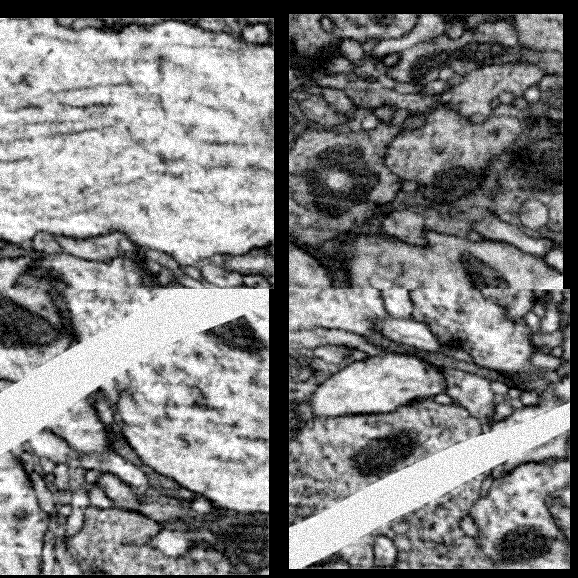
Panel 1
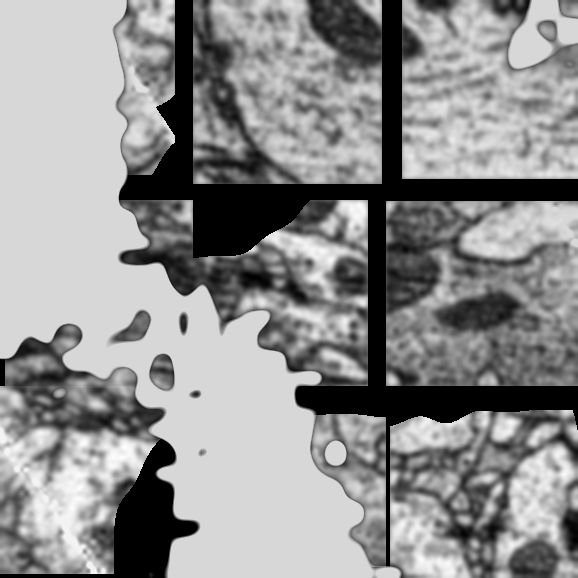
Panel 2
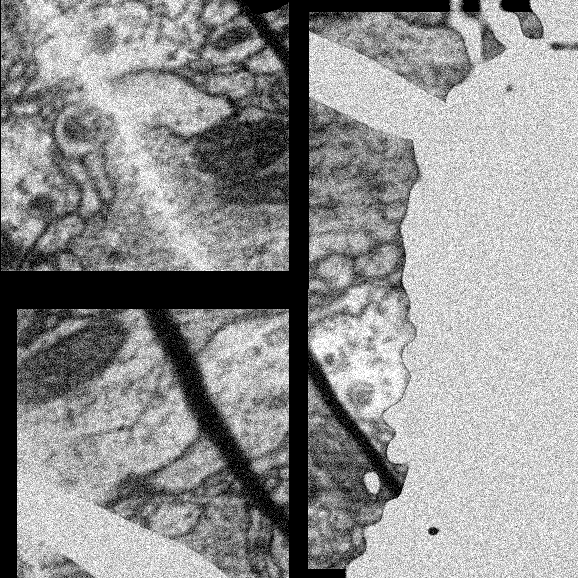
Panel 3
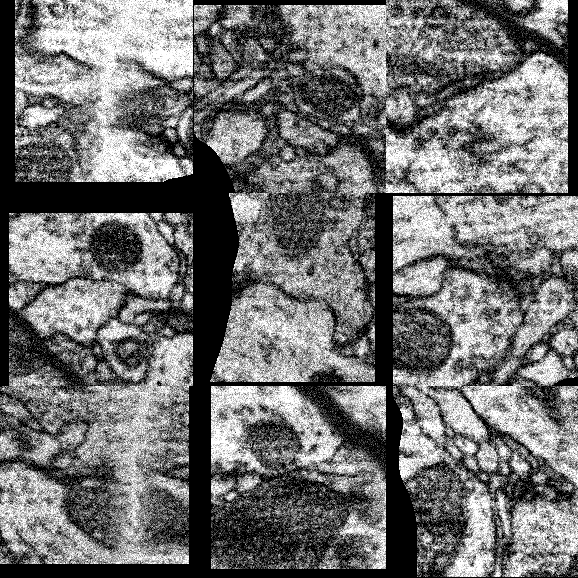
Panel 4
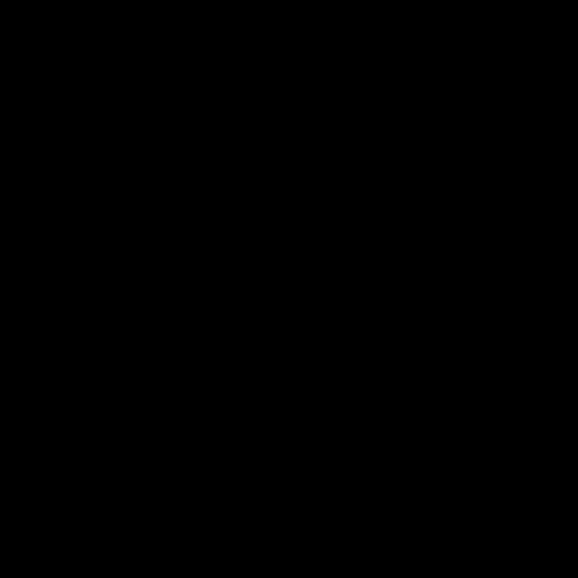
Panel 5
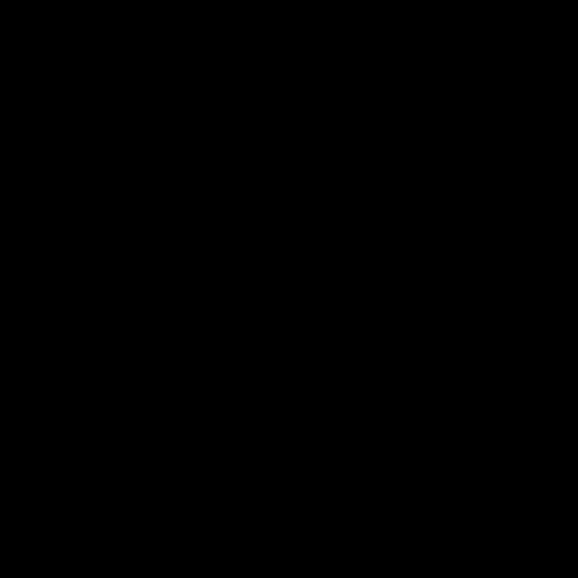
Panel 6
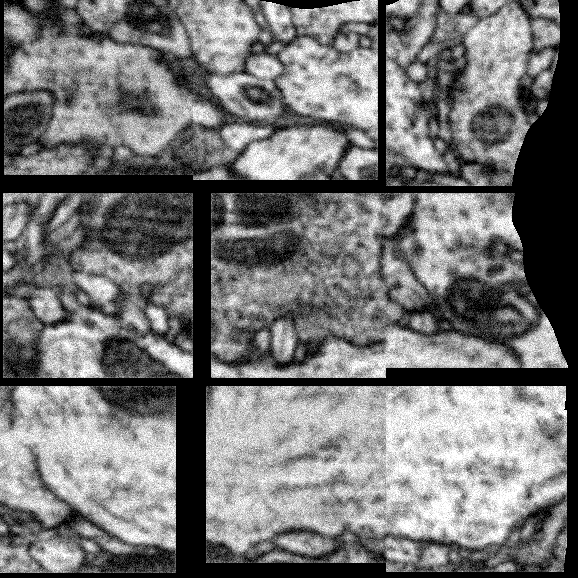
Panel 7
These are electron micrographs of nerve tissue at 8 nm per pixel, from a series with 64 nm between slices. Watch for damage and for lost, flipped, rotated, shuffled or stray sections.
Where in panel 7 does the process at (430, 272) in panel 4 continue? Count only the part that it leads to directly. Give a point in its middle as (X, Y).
(308, 544)

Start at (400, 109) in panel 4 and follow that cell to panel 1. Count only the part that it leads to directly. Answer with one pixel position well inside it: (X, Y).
(386, 551)

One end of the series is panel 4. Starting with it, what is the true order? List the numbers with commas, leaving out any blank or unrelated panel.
4, 3, 7, 2, 1

